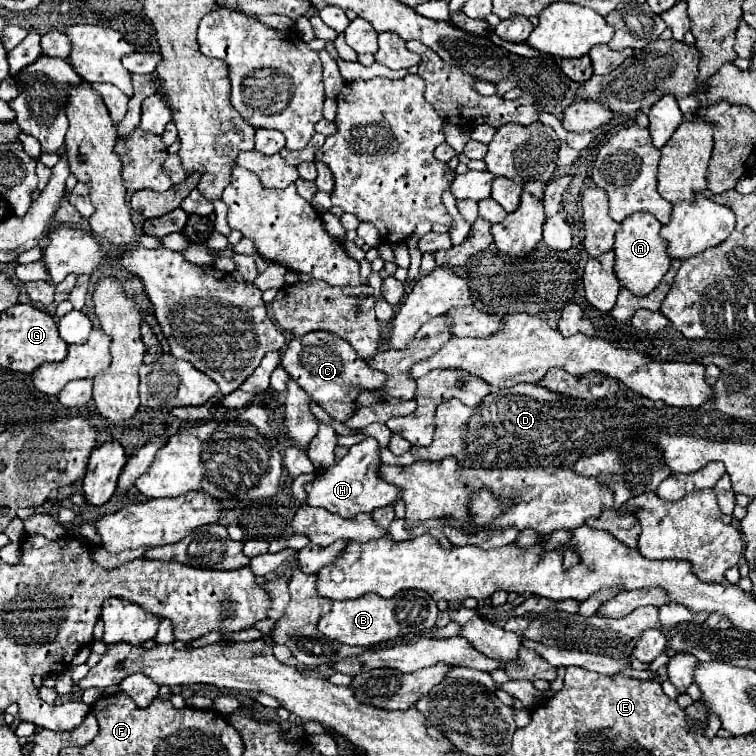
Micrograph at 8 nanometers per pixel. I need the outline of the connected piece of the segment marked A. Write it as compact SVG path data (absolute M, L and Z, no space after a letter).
M639 212L639 214L631 214L631 218L625 218L621 226L623 230L615 234L615 246L613 246L615 274L621 286L625 286L631 294L645 296L663 280L667 270L671 268L671 260L667 258L667 242L663 242L663 238L659 236L661 224L655 216L647 212Z

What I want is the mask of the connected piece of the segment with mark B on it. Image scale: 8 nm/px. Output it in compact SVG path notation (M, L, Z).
M403 590L401 594L395 594L393 598L379 598L379 594L365 594L357 600L343 600L333 602L331 612L327 612L317 628L327 638L337 640L341 644L349 646L371 646L379 644L383 640L391 640L401 634L419 632L423 628L433 628L437 620L437 604L435 600L421 590Z

